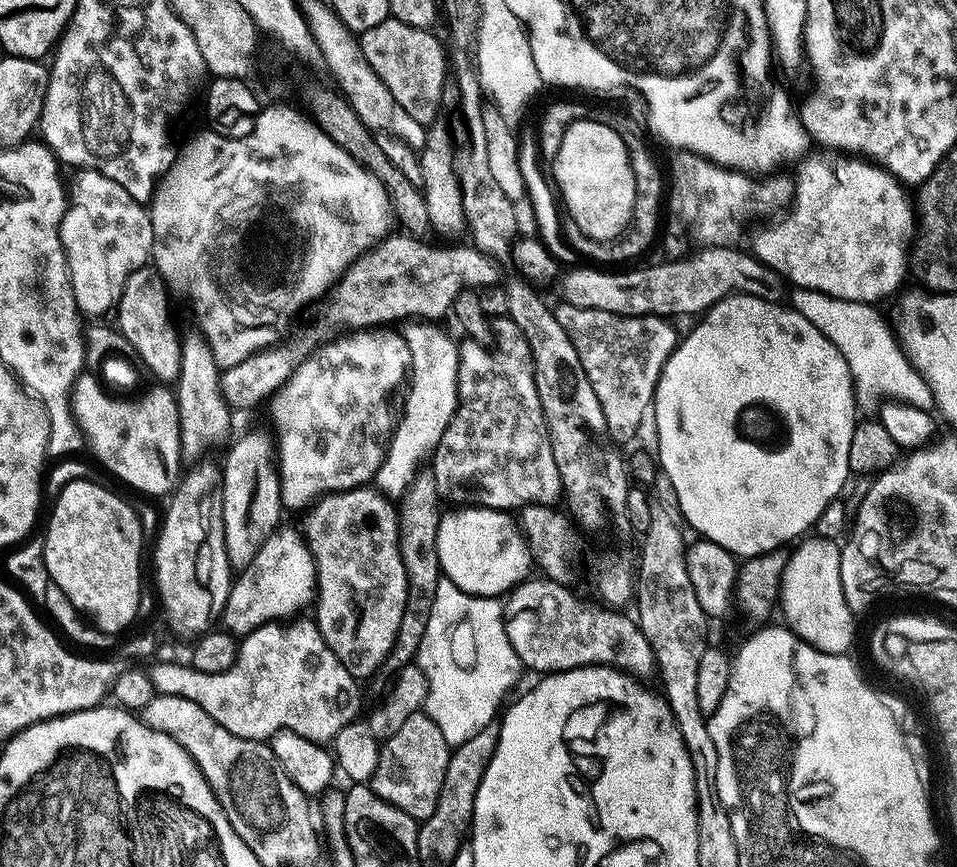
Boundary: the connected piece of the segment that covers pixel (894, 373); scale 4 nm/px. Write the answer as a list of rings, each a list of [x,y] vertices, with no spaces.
[[[798,287],[791,289],[790,306],[795,312],[802,314],[802,318],[814,322],[814,326],[818,326],[818,330],[822,330],[822,334],[826,334],[826,338],[830,338],[834,346],[838,346],[842,358],[846,358],[856,398],[861,405],[885,396],[883,399],[888,402],[909,404],[925,410],[933,407],[930,386],[906,358],[900,341],[896,339],[893,325],[889,321],[887,324],[880,317],[879,307],[834,298],[813,288]]]

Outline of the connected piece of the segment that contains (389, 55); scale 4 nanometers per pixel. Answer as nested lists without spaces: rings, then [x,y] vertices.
[[[389,18],[378,22],[378,26],[370,26],[370,30],[361,32],[358,36],[366,62],[370,62],[370,66],[374,66],[374,74],[378,74],[378,78],[386,82],[390,94],[394,94],[394,102],[398,102],[398,106],[402,106],[402,110],[406,110],[406,114],[410,114],[414,122],[425,126],[431,125],[441,115],[440,99],[446,83],[444,75],[447,72],[449,75],[450,72],[446,56],[444,60],[444,48],[434,33],[435,31],[406,26],[406,22]]]

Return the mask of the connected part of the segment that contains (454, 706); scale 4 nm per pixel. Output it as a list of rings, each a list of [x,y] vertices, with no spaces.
[[[447,578],[438,582],[434,610],[430,610],[430,622],[426,622],[426,634],[422,646],[416,651],[415,663],[419,664],[422,674],[426,674],[428,683],[423,711],[428,713],[434,726],[442,730],[442,738],[446,738],[449,746],[474,738],[474,734],[493,723],[505,703],[504,695],[519,682],[522,673],[518,654],[514,654],[514,646],[510,646],[510,638],[506,638],[503,603],[494,596],[471,596]]]

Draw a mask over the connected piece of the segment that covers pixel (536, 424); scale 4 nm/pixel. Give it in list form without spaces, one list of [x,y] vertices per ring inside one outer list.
[[[493,319],[491,326],[494,337],[491,347],[469,339],[459,345],[456,413],[452,415],[452,421],[446,426],[430,458],[430,470],[434,474],[438,494],[441,501],[448,503],[449,500],[452,506],[521,510],[529,504],[555,505],[555,500],[561,499],[562,489],[547,422],[535,386],[532,351],[522,330],[511,319]]]

